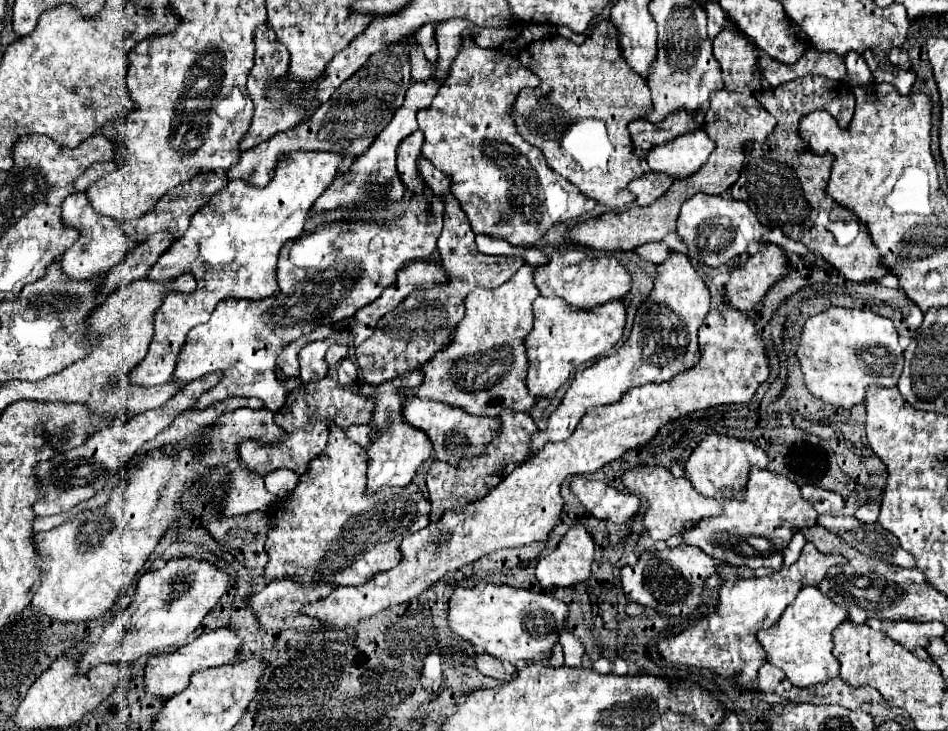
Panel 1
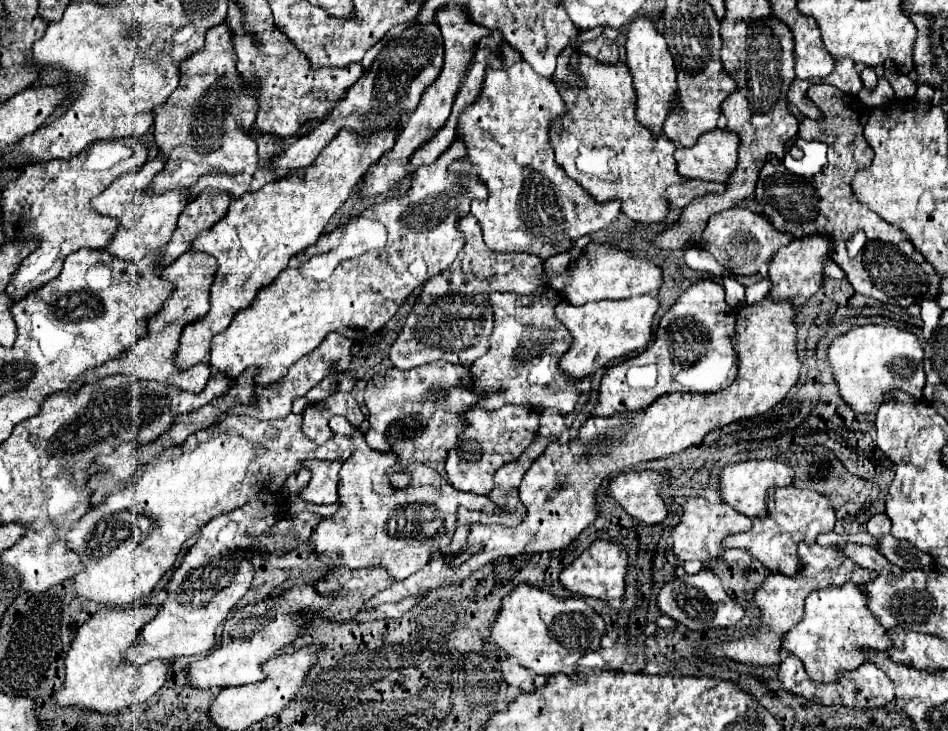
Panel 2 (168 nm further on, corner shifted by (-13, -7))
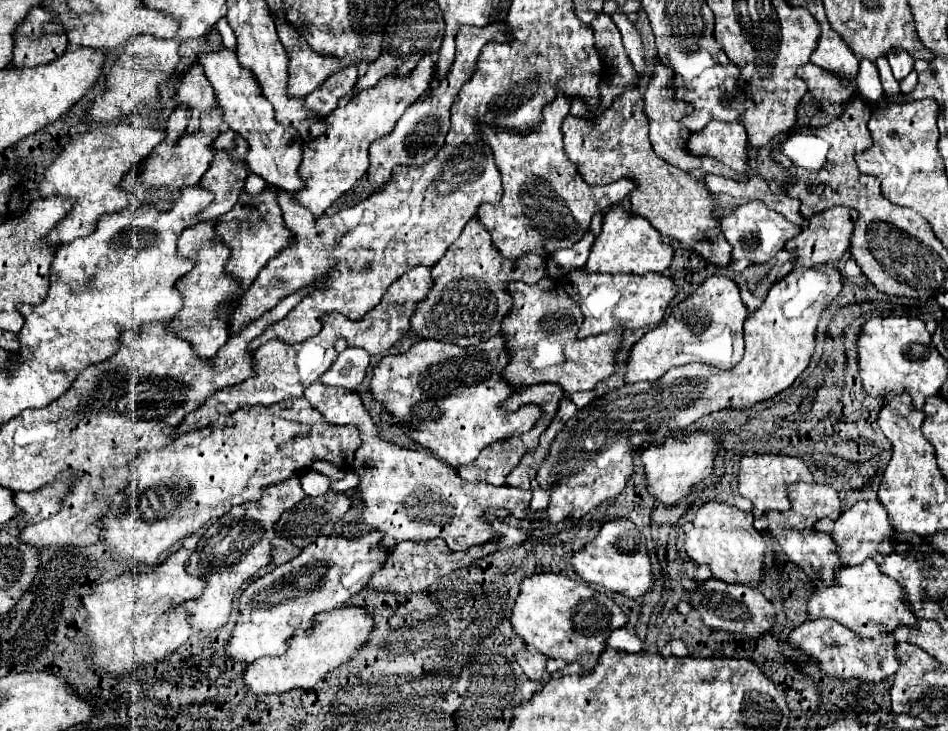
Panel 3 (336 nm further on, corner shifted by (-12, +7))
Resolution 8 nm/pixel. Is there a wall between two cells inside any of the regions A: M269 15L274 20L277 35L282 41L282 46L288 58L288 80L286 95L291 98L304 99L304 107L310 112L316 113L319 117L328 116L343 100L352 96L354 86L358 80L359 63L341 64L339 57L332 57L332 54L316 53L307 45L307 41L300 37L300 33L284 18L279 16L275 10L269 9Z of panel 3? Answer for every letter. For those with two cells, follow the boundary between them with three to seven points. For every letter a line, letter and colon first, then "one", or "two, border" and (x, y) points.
A: two, border (344, 66), (323, 82), (303, 98)

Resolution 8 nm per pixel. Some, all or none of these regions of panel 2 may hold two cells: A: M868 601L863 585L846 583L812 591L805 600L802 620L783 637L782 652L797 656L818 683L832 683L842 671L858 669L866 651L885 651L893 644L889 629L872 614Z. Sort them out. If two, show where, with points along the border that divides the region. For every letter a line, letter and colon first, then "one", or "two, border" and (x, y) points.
A: one

